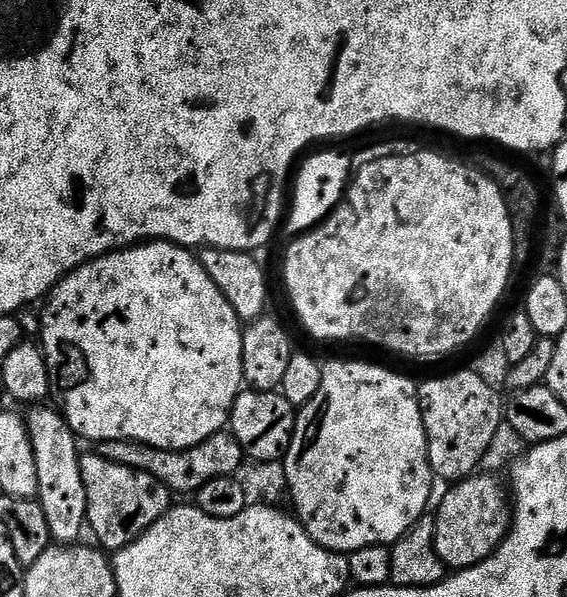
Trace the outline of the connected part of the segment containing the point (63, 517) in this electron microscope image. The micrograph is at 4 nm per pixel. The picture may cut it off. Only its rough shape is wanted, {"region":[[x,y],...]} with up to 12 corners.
{"region":[[58,412],[40,437],[38,500],[52,541],[86,533],[78,438]]}

